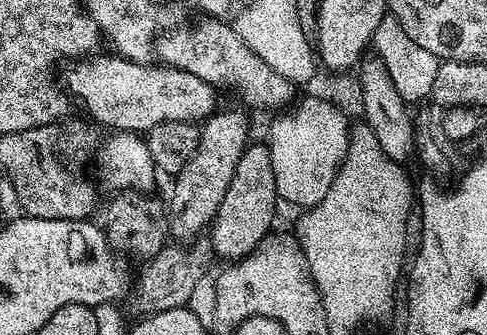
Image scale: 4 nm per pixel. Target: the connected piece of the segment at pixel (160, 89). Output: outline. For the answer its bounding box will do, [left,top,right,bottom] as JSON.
[62,55,216,135]

